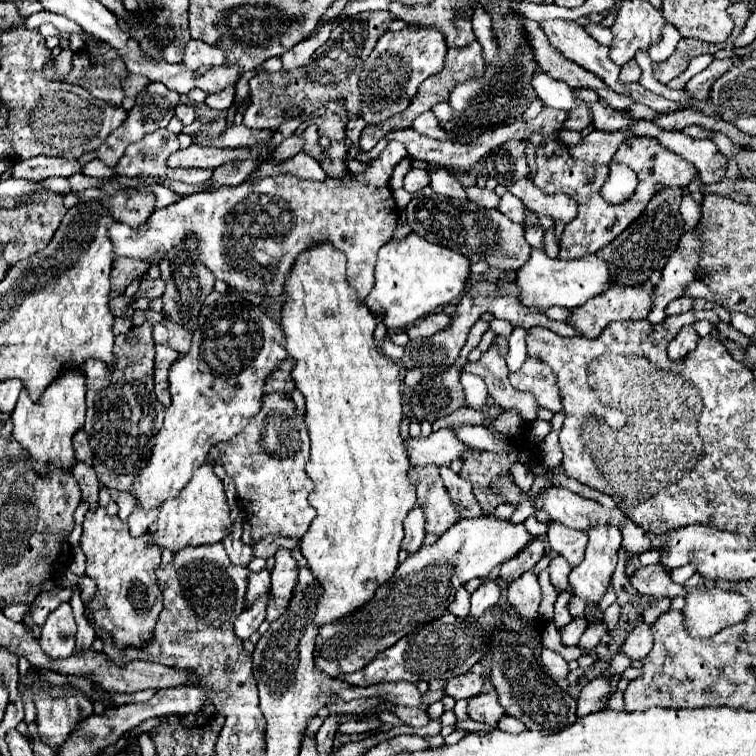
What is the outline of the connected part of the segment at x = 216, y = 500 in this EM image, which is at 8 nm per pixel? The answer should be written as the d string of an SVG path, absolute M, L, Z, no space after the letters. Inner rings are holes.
M203 464L195 472L191 482L179 496L159 506L159 520L149 528L151 544L159 548L167 548L173 554L185 546L203 546L203 544L221 542L227 536L227 532L231 532L227 498L221 480L213 474L213 468L209 464Z

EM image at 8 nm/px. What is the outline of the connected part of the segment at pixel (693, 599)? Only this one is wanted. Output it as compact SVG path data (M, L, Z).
M717 586L707 592L689 588L689 594L685 596L683 622L691 636L709 638L727 626L743 622L747 612L749 604L741 594L727 592Z

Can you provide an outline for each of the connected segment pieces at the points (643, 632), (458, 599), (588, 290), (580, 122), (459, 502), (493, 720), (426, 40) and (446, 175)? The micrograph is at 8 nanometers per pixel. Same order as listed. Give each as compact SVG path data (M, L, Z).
M639 624L635 626L635 630L627 636L625 644L621 646L623 654L635 662L635 660L643 660L653 648L653 640L651 640L651 628L649 624Z
M459 588L459 592L455 594L455 600L449 604L449 612L453 614L453 616L459 616L459 618L465 618L465 616L469 616L469 592L465 590L465 588Z
M537 248L531 252L531 260L517 272L519 302L537 310L547 310L551 306L573 310L579 304L587 302L591 296L605 292L611 284L613 278L609 274L609 268L599 256L585 256L583 260L551 260Z
M577 106L569 112L567 118L567 128L575 130L575 132L583 132L585 128L589 128L593 124L593 114L587 106Z
M443 466L439 470L441 470L441 478L443 478L443 484L445 484L445 490L451 496L453 504L459 508L459 518L463 518L463 510L471 508L475 504L475 498L471 500L471 496L469 496L471 494L471 484L465 482L461 476L457 476L447 466Z
M495 690L471 698L471 700L469 700L467 714L469 714L469 718L473 718L473 720L477 720L477 722L483 722L483 724L489 724L491 728L497 728L501 716L505 716L501 704L497 702Z
M409 26L401 32L385 32L361 70L361 118L367 126L383 124L391 116L403 112L415 98L419 84L443 70L445 54L447 44L443 44L443 36L433 28Z
M433 168L429 170L429 184L433 188L433 192L443 194L447 198L459 198L465 200L465 188L461 186L461 182L445 168Z

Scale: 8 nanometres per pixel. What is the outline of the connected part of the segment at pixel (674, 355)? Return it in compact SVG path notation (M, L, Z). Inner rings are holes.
M691 324L689 326L683 326L681 332L669 344L669 358L673 362L683 360L691 350L695 350L697 342L699 342L699 334L695 332L695 328Z

